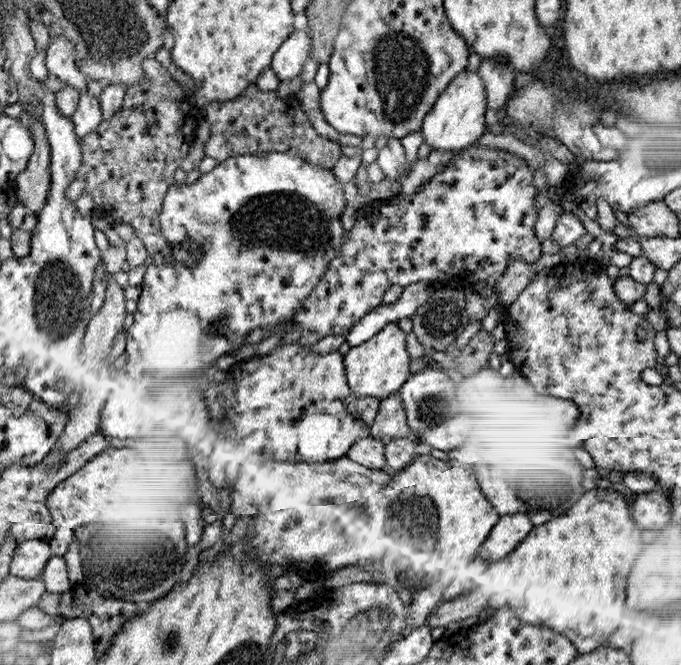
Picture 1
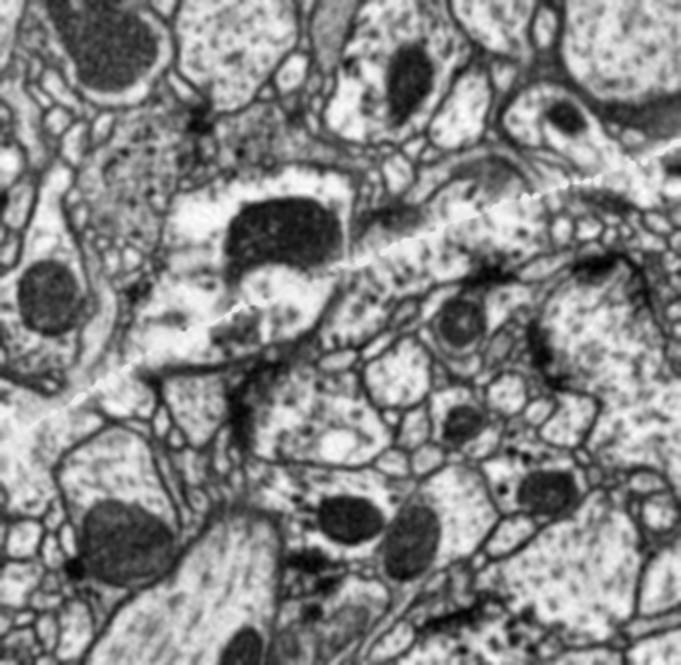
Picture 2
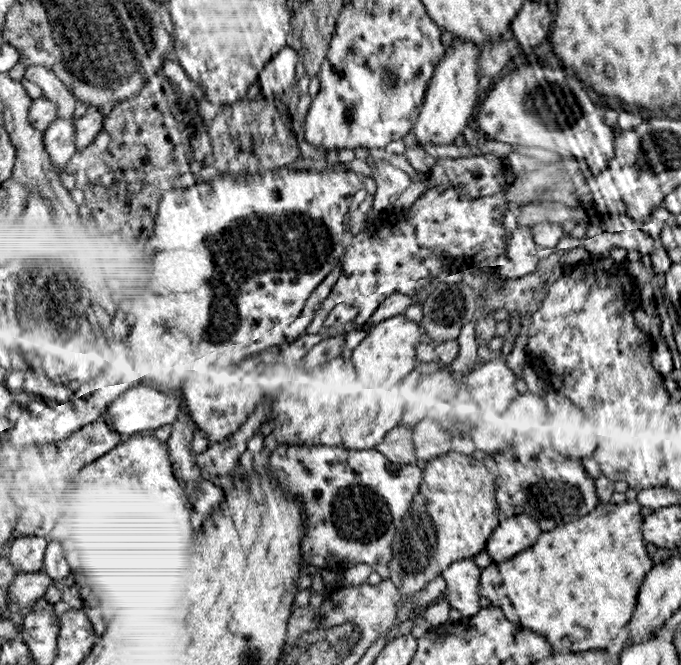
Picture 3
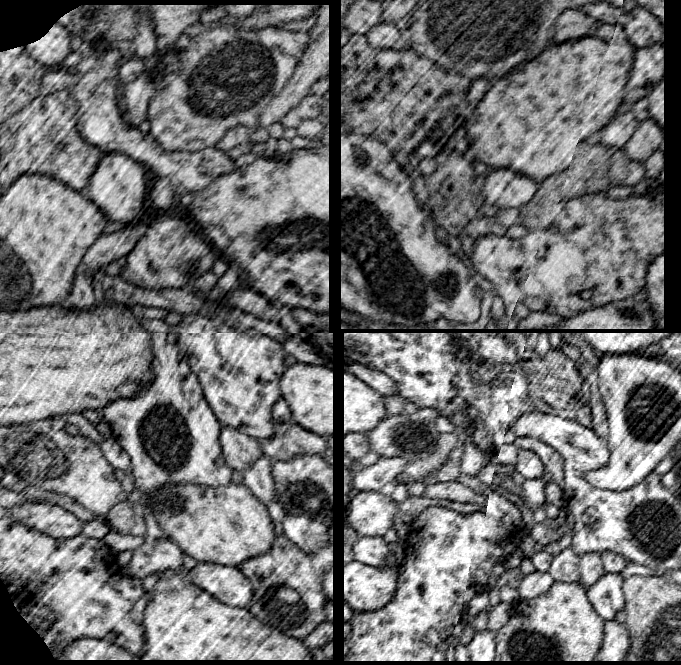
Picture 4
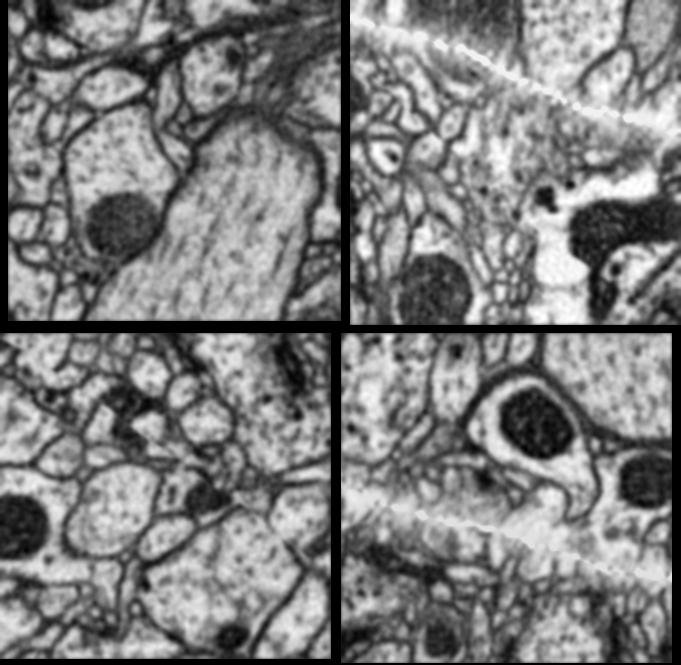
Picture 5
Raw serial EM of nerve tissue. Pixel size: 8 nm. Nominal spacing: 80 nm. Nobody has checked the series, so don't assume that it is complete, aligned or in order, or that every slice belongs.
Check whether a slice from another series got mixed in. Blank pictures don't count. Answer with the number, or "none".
none

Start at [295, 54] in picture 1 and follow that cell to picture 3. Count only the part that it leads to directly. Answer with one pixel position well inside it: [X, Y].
[280, 77]

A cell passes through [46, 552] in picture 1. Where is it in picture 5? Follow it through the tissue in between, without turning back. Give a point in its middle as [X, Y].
[24, 224]

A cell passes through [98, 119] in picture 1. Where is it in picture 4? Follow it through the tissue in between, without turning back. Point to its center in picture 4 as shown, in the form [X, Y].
[364, 14]

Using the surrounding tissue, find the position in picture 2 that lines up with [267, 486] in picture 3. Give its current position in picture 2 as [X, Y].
[246, 492]

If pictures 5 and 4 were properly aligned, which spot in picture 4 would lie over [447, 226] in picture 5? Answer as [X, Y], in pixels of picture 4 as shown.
[302, 57]

